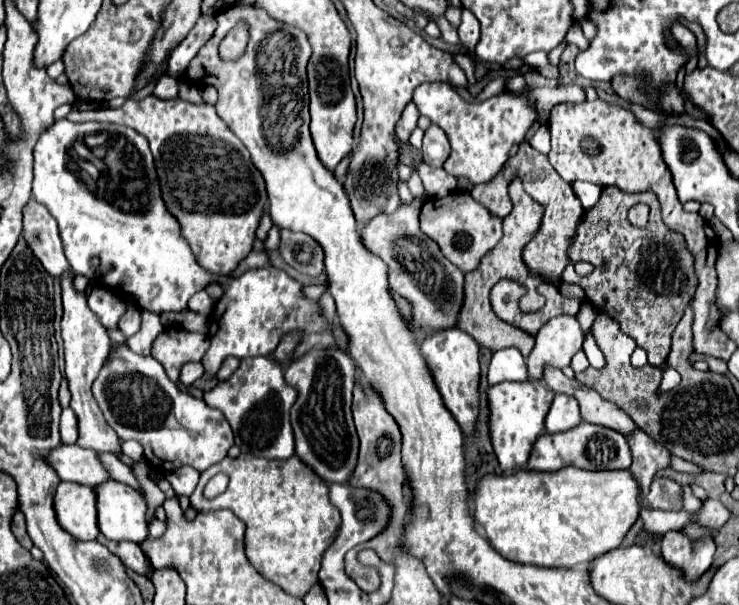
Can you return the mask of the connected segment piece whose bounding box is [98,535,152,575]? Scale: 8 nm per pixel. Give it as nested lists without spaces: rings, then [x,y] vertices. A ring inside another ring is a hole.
[[[100,535],[98,541],[100,541],[104,547],[108,547],[110,553],[114,553],[128,569],[136,571],[138,575],[148,575],[148,573],[152,573],[152,567],[150,567],[148,559],[146,559],[146,555],[142,553],[142,549],[140,549],[138,543],[128,543],[128,541],[116,543],[116,541],[104,539],[104,535]]]

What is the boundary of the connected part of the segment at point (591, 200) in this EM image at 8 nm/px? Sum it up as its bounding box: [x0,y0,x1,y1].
[572,181,604,211]

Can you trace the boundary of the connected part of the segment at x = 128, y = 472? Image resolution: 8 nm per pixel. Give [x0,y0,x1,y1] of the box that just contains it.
[100,453,144,493]

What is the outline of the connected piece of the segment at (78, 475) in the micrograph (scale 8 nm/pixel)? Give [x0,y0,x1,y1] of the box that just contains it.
[48,445,112,487]

